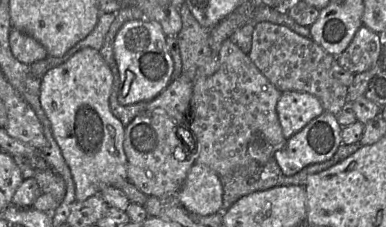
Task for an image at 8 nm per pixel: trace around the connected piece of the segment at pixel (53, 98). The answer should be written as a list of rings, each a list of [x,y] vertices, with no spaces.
[[[89,47],[79,50],[64,63],[48,70],[41,81],[40,103],[50,121],[53,136],[69,166],[78,202],[99,195],[105,187],[115,187],[116,184],[128,180],[127,158],[123,145],[126,127],[112,114],[109,106],[112,83],[111,70],[100,51]]]

